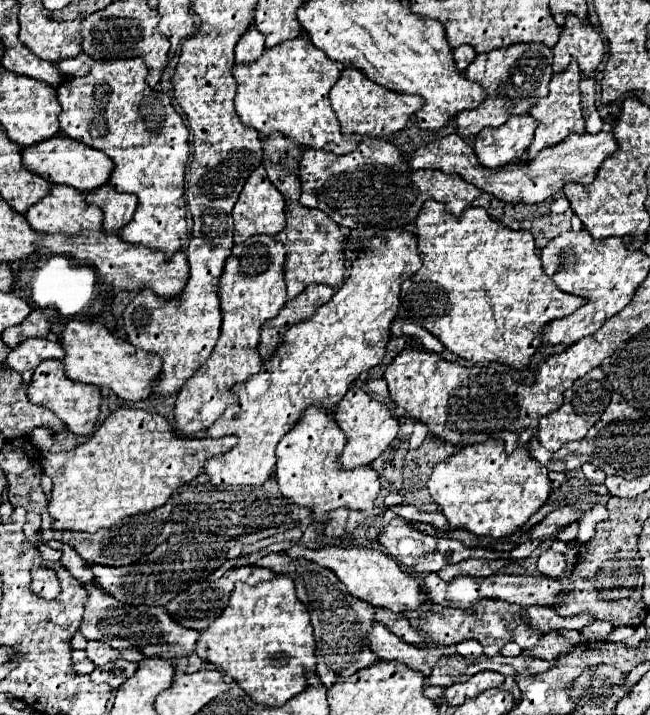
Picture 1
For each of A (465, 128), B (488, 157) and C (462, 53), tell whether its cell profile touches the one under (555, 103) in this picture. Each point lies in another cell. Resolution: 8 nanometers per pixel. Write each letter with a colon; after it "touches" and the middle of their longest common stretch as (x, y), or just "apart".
A: touches (542, 97)
B: touches (533, 133)
C: apart

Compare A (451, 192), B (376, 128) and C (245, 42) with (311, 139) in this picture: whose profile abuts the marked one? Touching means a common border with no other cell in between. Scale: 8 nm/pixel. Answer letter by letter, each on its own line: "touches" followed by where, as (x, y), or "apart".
A: touches (332, 152)
B: touches (334, 110)
C: touches (251, 61)

